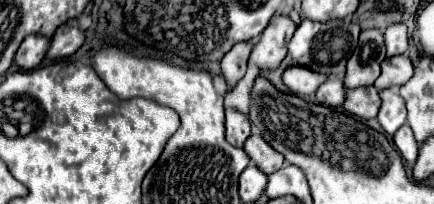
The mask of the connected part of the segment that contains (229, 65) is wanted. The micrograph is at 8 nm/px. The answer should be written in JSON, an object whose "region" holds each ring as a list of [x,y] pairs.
{"region":[[[240,42],[222,58],[222,74],[228,82],[228,88],[232,88],[246,74],[246,62],[250,52],[252,42]]]}

